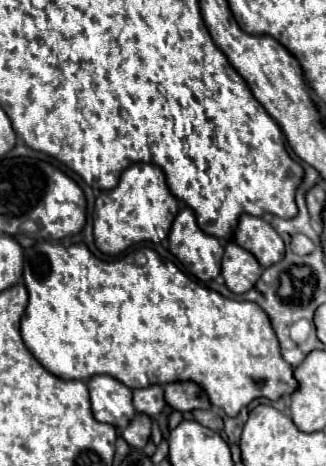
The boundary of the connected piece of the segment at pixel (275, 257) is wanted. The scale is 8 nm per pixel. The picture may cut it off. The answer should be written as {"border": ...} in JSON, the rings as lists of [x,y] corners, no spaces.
{"border":[[[242,215],[234,233],[234,241],[246,251],[250,251],[262,267],[280,263],[286,253],[284,241],[264,217]]]}

